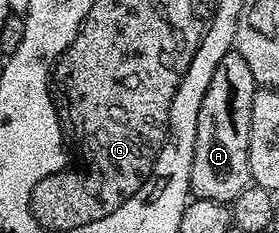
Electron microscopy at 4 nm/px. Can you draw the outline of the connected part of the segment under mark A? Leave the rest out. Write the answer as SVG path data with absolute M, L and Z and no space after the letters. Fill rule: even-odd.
M236 49L226 52L212 73L212 81L202 98L200 113L196 121L196 145L192 157L192 173L190 174L190 193L194 199L207 199L225 205L234 202L242 190L251 186L250 178L250 122L252 121L252 101L256 84L252 69L248 69L248 61Z

